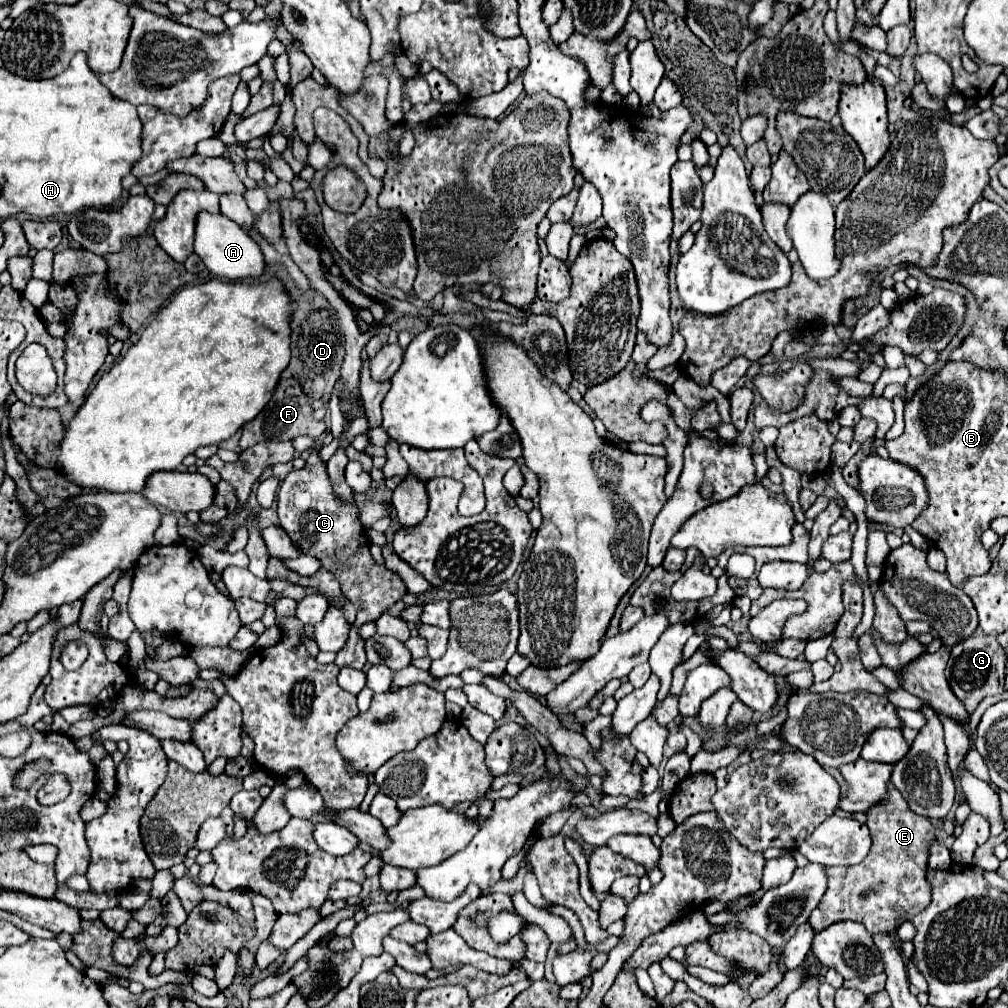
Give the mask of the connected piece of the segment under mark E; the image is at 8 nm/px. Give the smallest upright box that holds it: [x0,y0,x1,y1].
[809,785,935,935]

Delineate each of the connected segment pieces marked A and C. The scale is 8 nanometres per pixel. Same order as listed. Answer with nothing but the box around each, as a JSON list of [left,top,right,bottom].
[[195,213,265,281],[279,449,407,625]]

